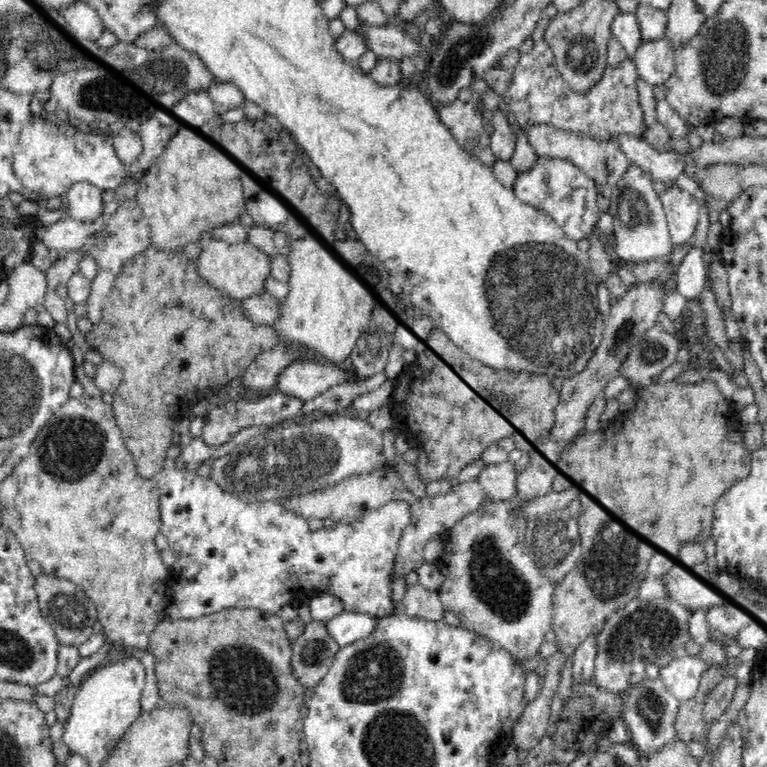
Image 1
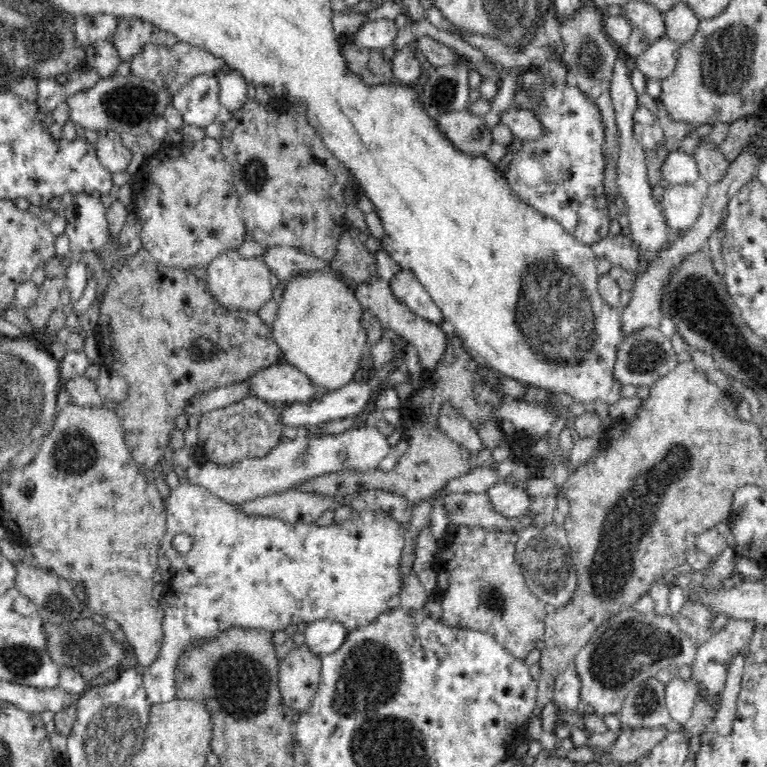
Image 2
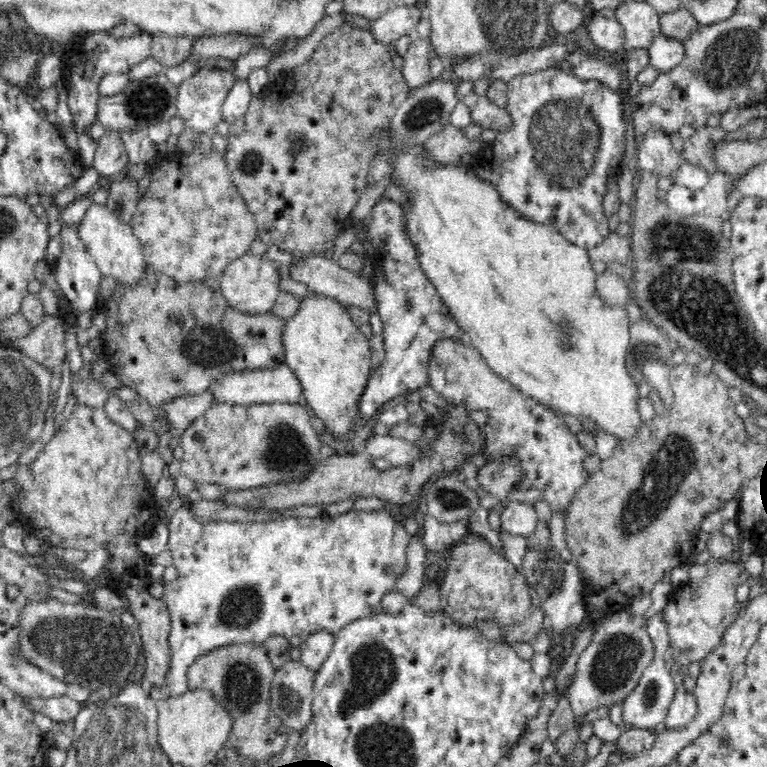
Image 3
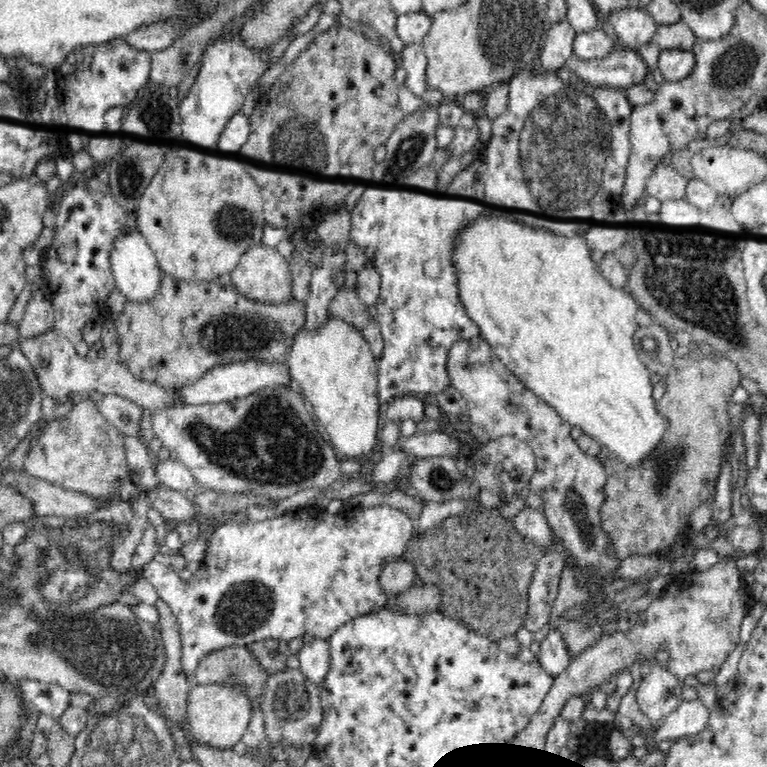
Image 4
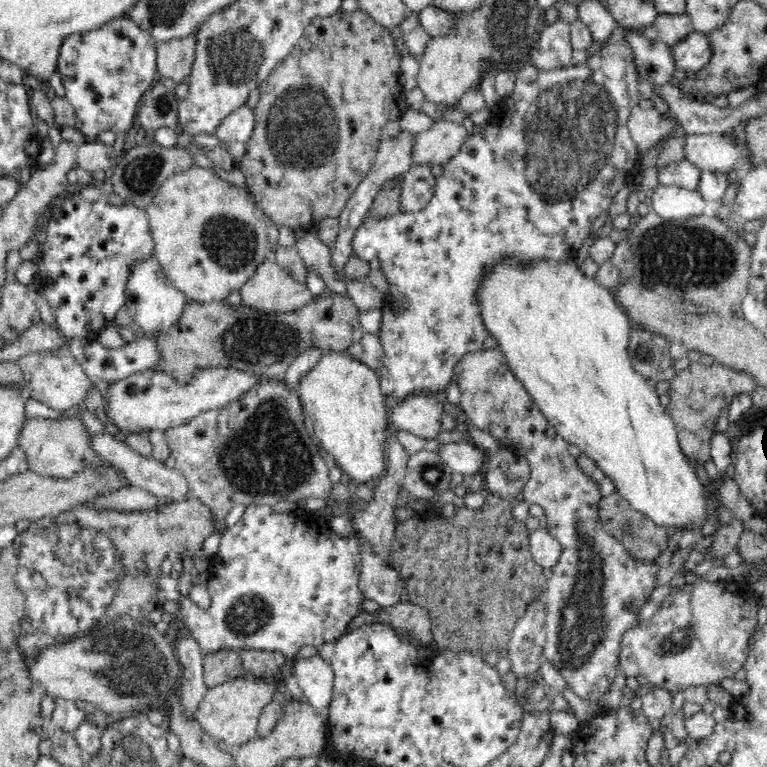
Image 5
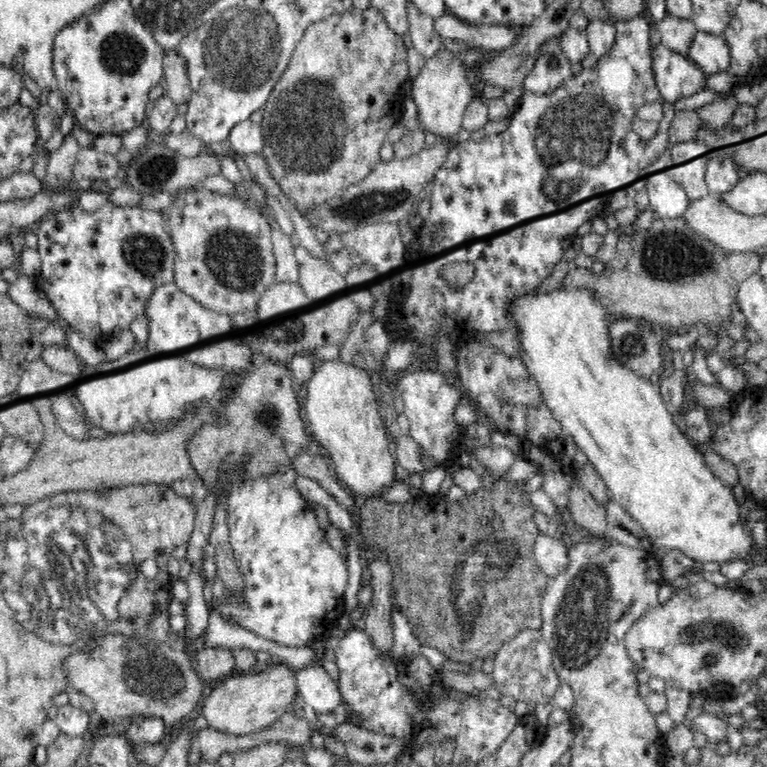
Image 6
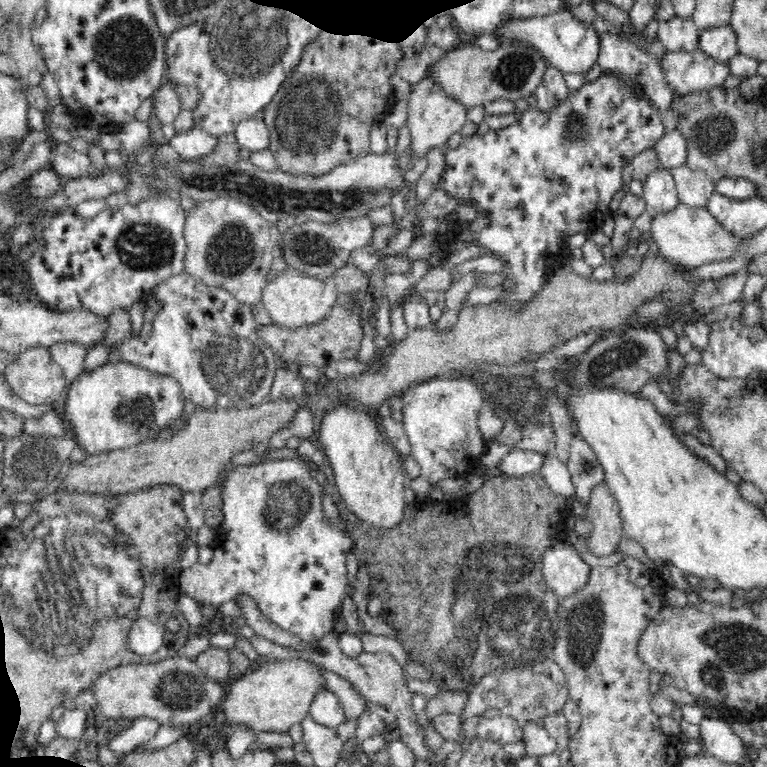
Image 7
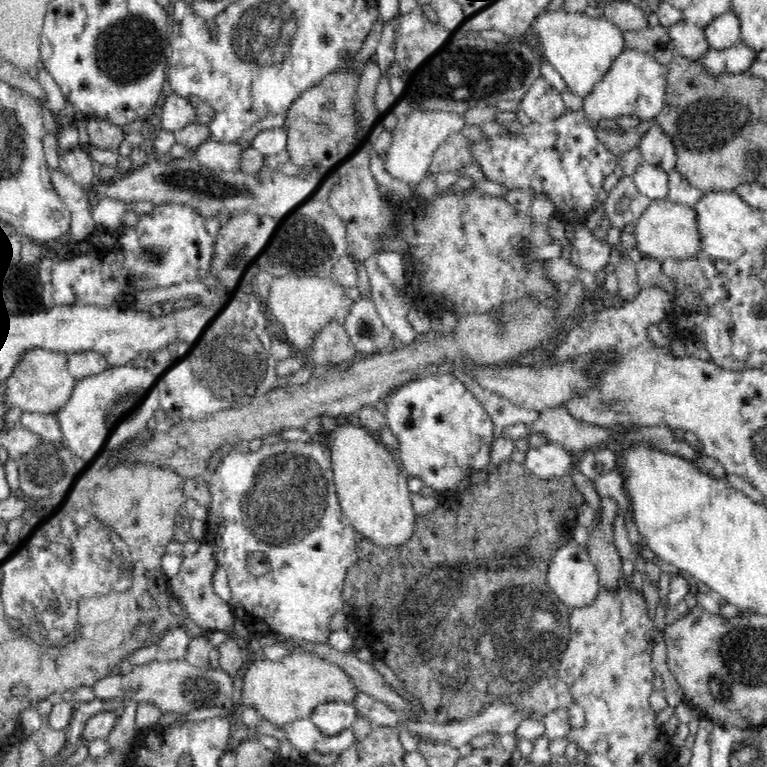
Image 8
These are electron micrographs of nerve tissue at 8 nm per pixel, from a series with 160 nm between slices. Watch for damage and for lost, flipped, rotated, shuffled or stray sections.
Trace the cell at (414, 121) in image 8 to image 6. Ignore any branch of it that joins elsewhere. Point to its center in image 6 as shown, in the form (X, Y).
(441, 94)

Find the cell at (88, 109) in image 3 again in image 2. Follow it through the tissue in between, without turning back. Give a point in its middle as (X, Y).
(132, 33)

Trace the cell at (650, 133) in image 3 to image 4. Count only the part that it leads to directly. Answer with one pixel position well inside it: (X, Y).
(666, 183)

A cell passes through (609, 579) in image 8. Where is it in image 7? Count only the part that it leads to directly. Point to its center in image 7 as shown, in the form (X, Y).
(609, 532)

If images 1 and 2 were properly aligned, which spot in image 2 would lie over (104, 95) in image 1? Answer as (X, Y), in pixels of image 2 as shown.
(96, 104)

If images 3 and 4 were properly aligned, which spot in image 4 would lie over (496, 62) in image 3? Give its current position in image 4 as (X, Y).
(495, 72)

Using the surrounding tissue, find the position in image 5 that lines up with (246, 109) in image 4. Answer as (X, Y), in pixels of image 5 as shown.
(248, 94)

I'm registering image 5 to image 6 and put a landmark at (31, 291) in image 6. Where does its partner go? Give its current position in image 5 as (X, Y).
(29, 284)

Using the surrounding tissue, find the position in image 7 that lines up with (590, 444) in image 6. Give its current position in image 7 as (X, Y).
(592, 449)

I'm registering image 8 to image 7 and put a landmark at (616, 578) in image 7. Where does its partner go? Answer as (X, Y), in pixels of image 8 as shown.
(615, 577)

